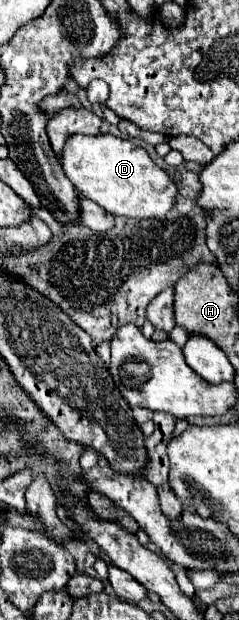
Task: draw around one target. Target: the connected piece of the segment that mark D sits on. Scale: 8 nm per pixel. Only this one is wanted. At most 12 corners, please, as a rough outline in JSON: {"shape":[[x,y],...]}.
{"shape":[[70,136],[62,168],[114,216],[162,218],[178,188],[116,136]]}

